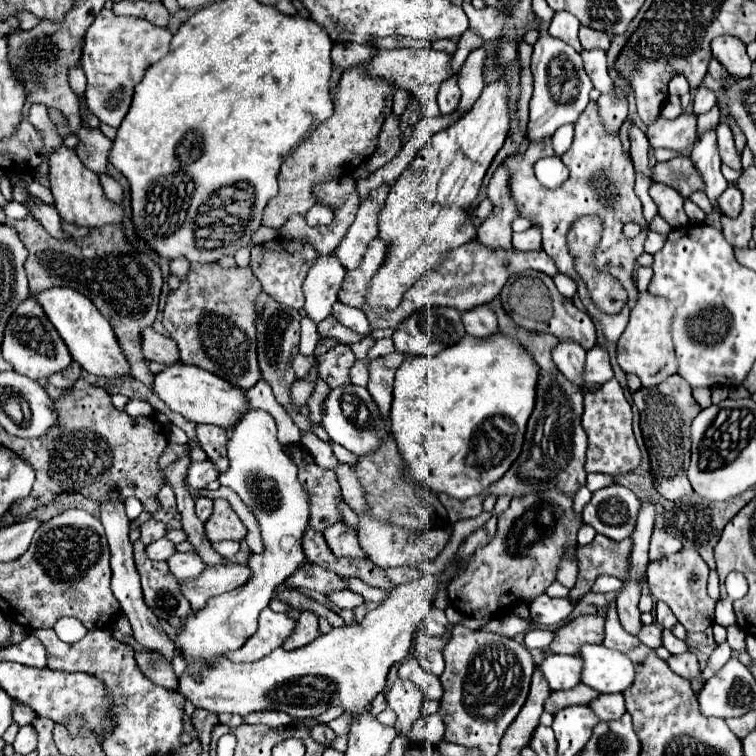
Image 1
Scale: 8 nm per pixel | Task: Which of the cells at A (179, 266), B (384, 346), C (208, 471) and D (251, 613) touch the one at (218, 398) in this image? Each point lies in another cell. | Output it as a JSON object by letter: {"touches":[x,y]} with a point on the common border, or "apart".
{"A":"apart","B":"apart","C":"apart","D":{"touches":[242,418]}}

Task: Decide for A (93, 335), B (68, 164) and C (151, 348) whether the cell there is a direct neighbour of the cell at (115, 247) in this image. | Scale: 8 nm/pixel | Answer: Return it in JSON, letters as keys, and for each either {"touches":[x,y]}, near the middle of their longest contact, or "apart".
{"A":{"touches":[101,314]},"B":{"touches":[104,224]},"C":{"touches":[142,343]}}

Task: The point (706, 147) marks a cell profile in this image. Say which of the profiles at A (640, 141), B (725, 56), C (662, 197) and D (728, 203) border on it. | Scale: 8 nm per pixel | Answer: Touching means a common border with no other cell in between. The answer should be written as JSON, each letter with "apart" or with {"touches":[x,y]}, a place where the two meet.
{"A":"apart","B":"apart","C":"apart","D":{"touches":[717,199]}}

